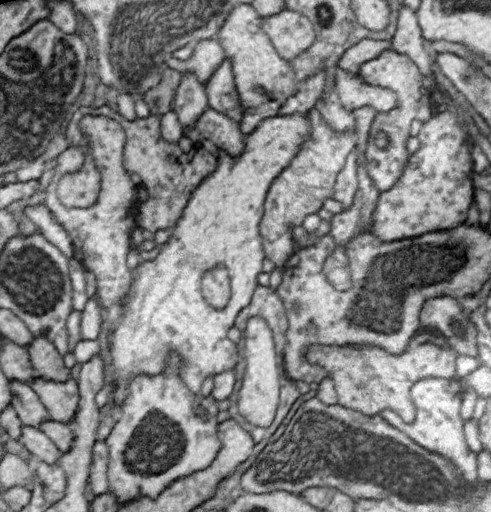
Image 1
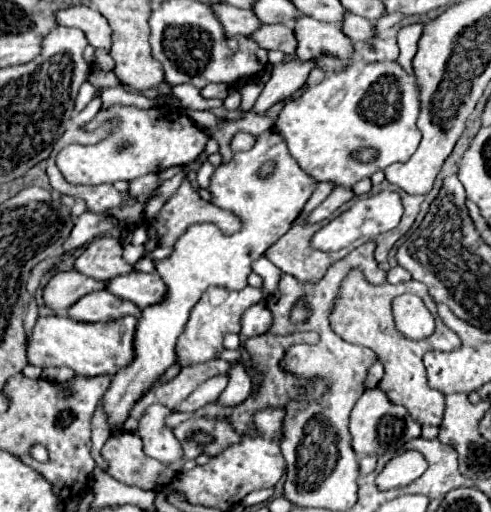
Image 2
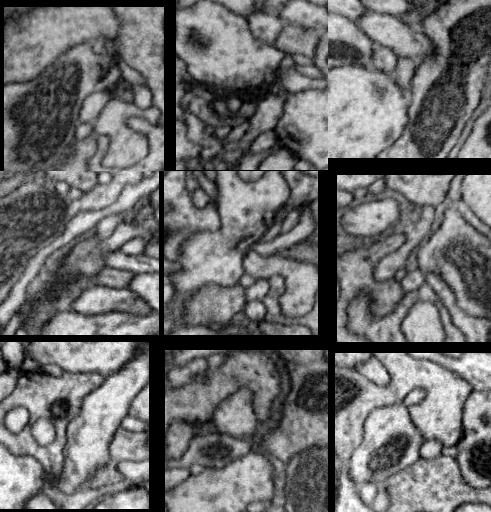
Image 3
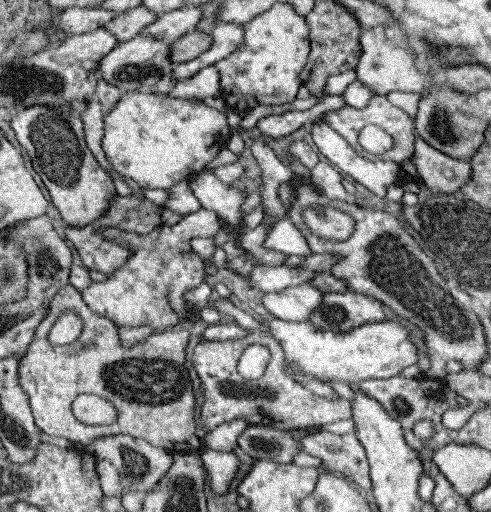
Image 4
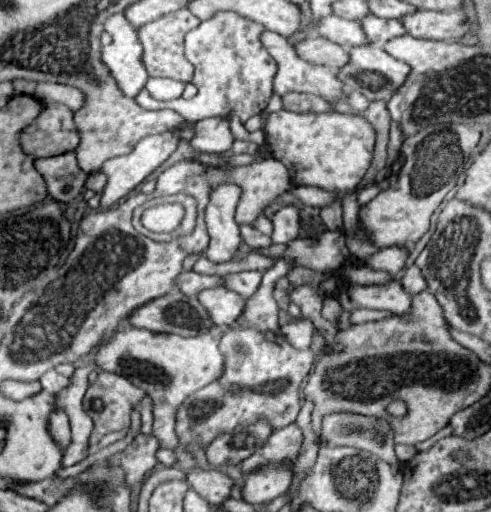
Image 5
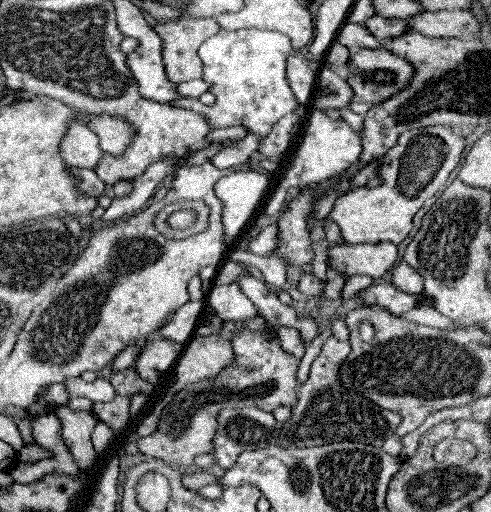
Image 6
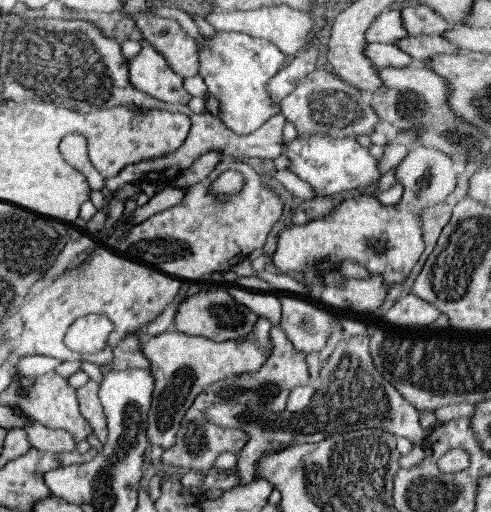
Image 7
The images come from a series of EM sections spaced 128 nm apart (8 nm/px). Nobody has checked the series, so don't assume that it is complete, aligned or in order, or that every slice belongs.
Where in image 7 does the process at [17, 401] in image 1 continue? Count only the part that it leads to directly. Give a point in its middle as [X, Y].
[423, 48]

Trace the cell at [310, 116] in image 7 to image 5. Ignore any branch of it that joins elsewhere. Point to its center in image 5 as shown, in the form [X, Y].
[295, 75]

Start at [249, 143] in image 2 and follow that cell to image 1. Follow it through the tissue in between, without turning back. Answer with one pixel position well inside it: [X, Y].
[100, 234]

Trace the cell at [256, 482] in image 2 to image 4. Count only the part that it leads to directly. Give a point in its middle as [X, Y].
[273, 491]

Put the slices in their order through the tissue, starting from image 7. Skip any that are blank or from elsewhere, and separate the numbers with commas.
7, 6, 5, 4, 3, 2, 1

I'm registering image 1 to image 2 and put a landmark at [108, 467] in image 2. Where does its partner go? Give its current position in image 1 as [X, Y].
[384, 46]

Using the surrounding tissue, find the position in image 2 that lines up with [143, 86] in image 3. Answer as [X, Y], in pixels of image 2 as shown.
[139, 79]

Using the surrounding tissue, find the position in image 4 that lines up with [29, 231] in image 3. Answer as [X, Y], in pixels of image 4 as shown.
[456, 238]

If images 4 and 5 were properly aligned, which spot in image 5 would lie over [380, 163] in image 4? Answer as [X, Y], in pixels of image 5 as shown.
[110, 163]

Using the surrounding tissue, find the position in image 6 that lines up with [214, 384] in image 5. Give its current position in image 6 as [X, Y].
[202, 378]

